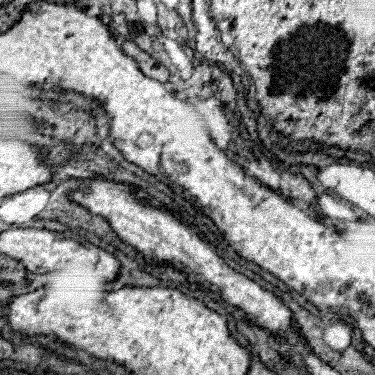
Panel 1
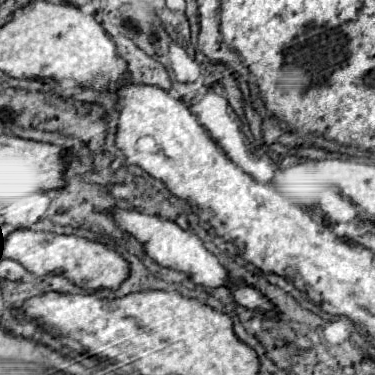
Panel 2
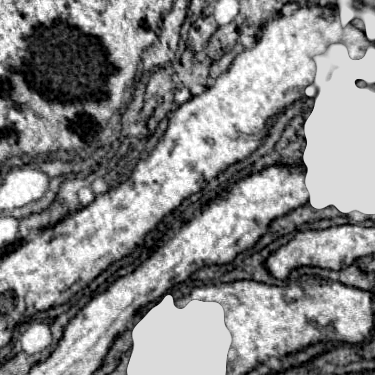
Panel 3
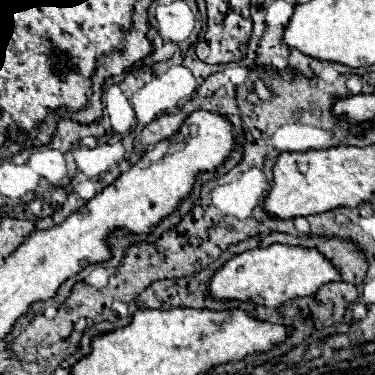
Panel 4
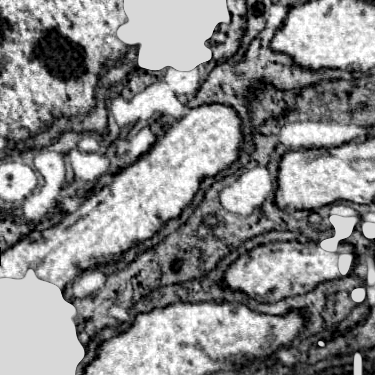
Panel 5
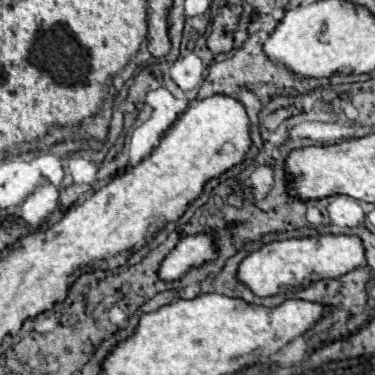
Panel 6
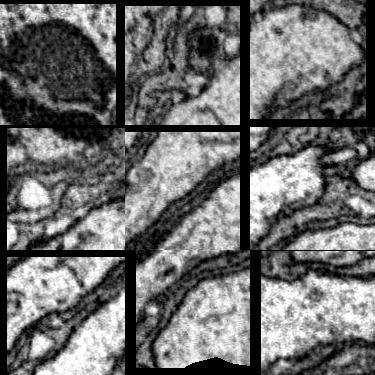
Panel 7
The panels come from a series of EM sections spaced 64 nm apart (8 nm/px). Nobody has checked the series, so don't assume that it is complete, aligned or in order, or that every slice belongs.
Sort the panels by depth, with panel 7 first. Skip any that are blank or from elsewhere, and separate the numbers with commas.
7, 3, 1, 2, 6, 5, 4

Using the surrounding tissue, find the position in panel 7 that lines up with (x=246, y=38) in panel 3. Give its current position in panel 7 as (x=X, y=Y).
(x=235, y=44)

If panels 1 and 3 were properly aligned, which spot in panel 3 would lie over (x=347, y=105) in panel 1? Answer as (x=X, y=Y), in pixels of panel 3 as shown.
(x=27, y=105)

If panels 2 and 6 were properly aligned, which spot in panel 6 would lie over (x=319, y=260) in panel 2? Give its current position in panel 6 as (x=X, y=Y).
(x=55, y=260)

